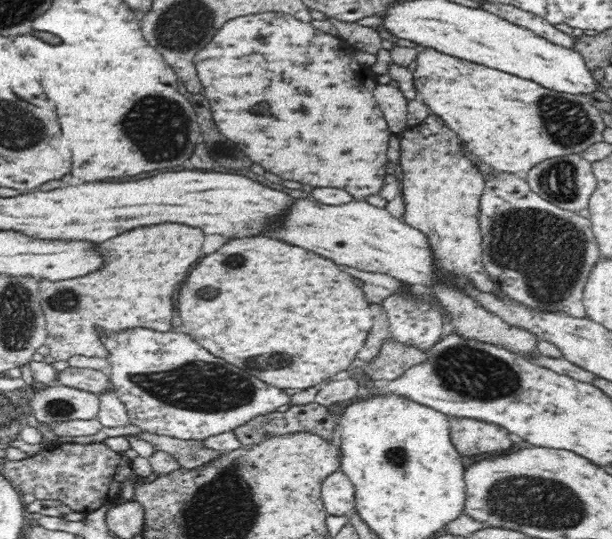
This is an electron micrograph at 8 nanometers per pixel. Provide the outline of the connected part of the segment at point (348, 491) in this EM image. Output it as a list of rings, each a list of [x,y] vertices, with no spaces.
[[[340,470],[323,480],[323,501],[331,515],[345,515],[354,510],[354,485]]]

